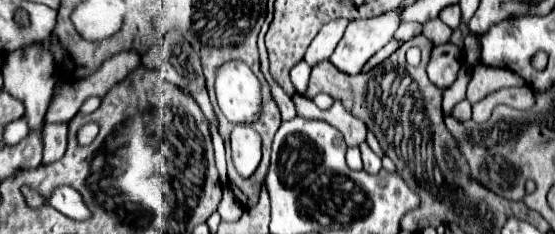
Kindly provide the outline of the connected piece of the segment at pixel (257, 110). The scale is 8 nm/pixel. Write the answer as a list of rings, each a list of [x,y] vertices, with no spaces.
[[[227,62],[217,70],[215,92],[221,112],[233,124],[253,124],[263,114],[261,82],[243,62]]]

